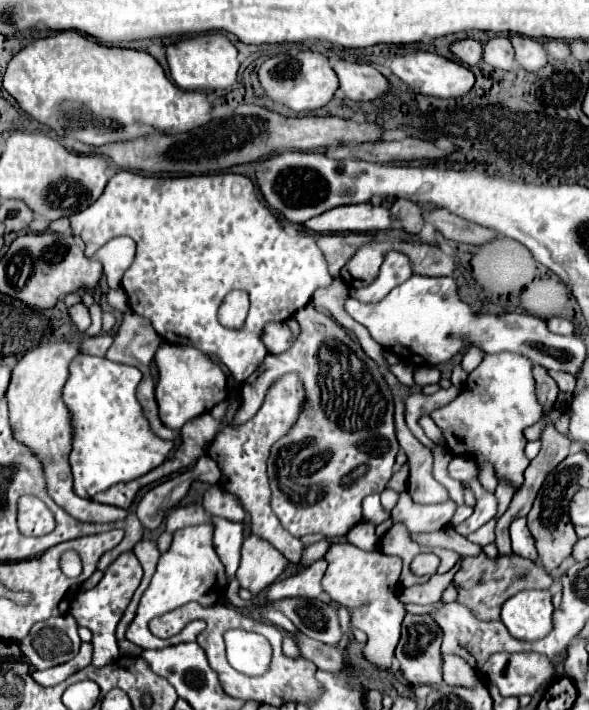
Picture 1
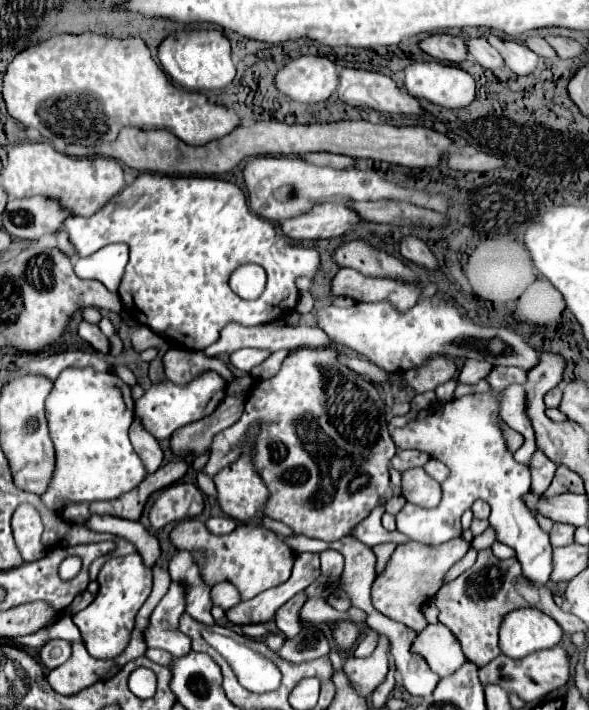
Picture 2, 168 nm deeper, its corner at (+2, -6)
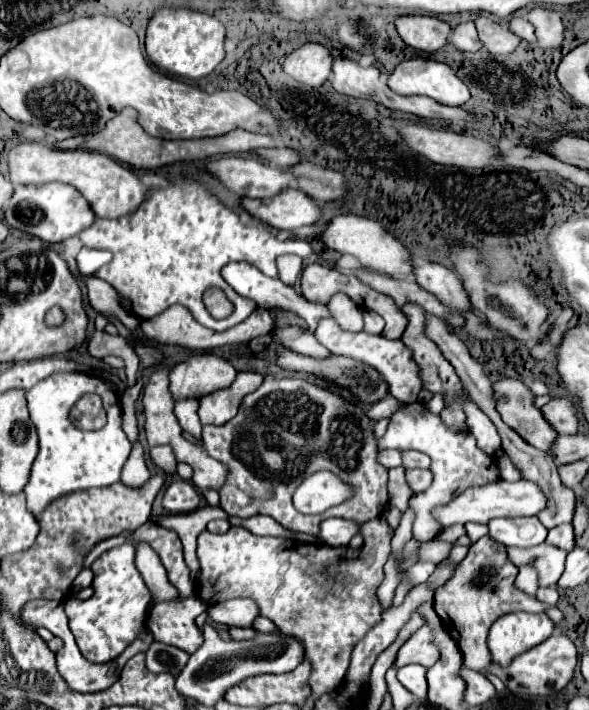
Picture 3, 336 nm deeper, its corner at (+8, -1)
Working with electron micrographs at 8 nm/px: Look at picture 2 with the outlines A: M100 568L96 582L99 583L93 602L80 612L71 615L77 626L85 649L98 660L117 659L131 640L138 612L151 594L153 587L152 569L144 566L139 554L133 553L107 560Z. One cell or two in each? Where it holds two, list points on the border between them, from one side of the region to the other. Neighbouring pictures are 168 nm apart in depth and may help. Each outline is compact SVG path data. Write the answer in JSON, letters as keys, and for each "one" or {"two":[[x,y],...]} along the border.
{"A":"one"}

